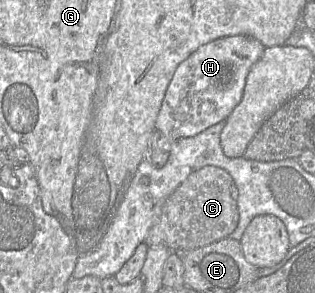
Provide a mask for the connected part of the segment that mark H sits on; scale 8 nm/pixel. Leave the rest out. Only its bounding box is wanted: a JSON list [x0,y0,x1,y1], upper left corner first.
[155,35,264,141]

